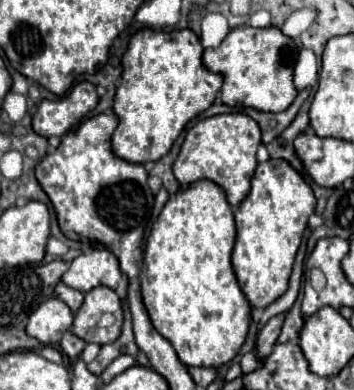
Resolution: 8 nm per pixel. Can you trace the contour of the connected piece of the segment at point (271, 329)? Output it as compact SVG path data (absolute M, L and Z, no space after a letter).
M279 314L279 316L273 316L259 332L259 338L257 338L257 348L255 348L255 354L257 358L267 358L277 342L277 336L279 336L279 330L281 330L281 324L283 324L283 318L285 314Z

